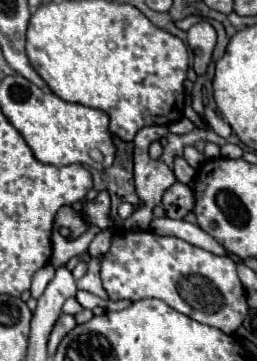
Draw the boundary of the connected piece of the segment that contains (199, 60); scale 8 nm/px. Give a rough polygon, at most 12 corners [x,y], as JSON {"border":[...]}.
{"border":[[200,21],[188,29],[194,71],[206,73],[216,31]]}

